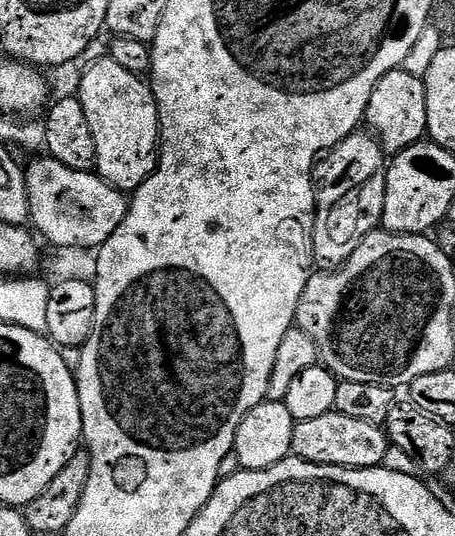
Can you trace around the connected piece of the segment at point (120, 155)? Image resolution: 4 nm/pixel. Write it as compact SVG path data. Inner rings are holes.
M99 59L83 75L77 98L95 142L95 166L100 179L106 179L112 187L124 193L133 193L155 171L159 161L159 106L155 104L155 92L147 87L127 67L115 59Z

